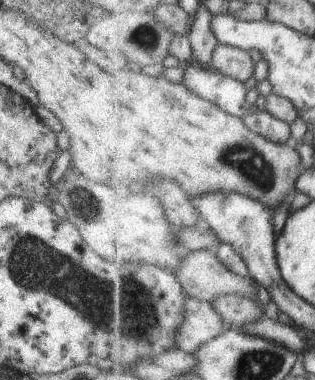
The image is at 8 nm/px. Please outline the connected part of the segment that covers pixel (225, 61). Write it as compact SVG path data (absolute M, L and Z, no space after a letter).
M219 44L213 54L211 68L234 77L243 83L254 74L254 60L247 50L227 44Z

